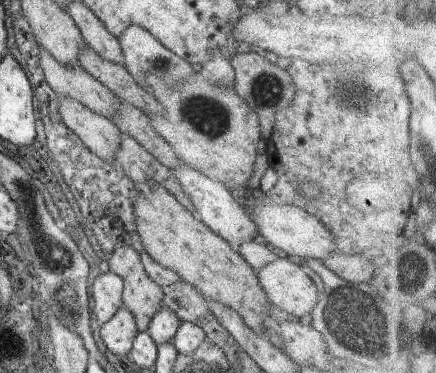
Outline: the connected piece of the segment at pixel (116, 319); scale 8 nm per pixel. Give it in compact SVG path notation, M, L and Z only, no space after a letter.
M126 306L120 307L110 320L100 326L100 334L102 334L104 344L116 356L129 354L133 340L138 333L134 314Z

